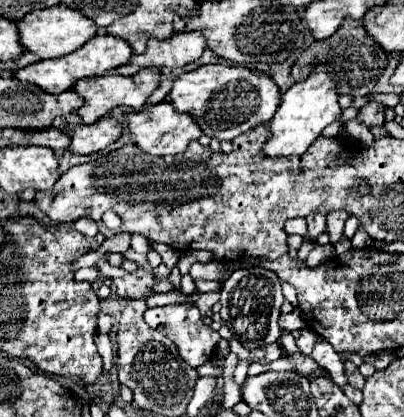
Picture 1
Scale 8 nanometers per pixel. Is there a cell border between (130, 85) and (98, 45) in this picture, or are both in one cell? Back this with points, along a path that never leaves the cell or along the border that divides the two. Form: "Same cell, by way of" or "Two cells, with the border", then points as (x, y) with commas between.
Two cells, with the border (72, 89), (77, 80), (83, 78), (90, 78), (93, 76), (102, 76), (103, 74), (115, 70)

